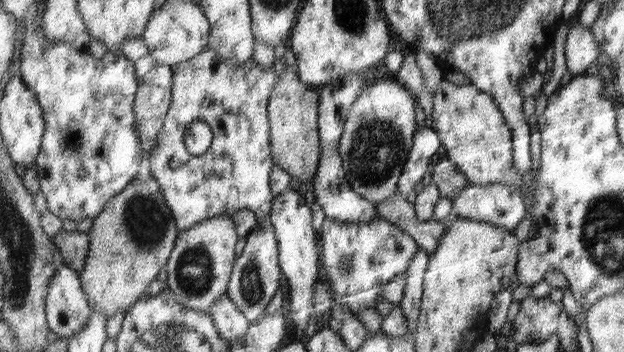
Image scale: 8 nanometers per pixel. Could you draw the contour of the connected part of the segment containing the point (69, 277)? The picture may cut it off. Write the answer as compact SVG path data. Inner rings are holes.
M66 262L52 278L47 296L48 323L57 336L75 336L90 321L92 307L80 272Z

